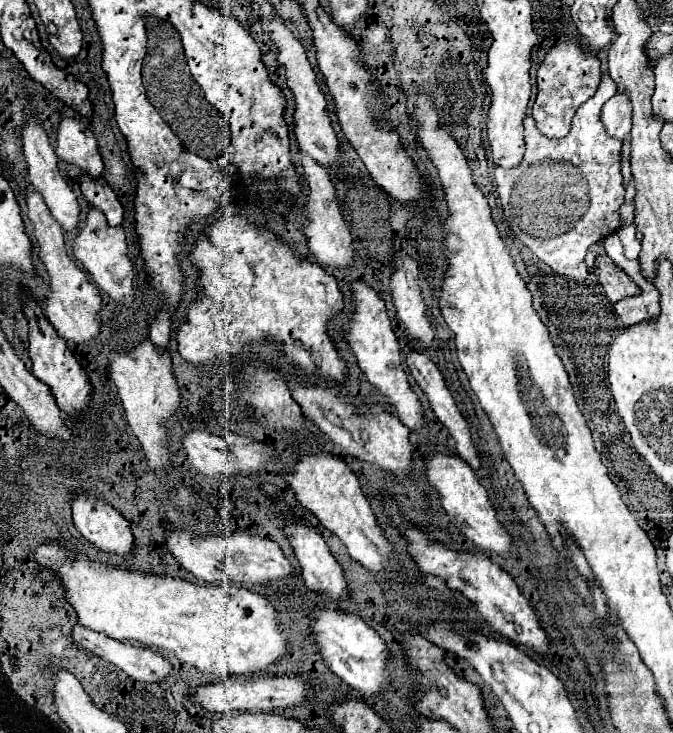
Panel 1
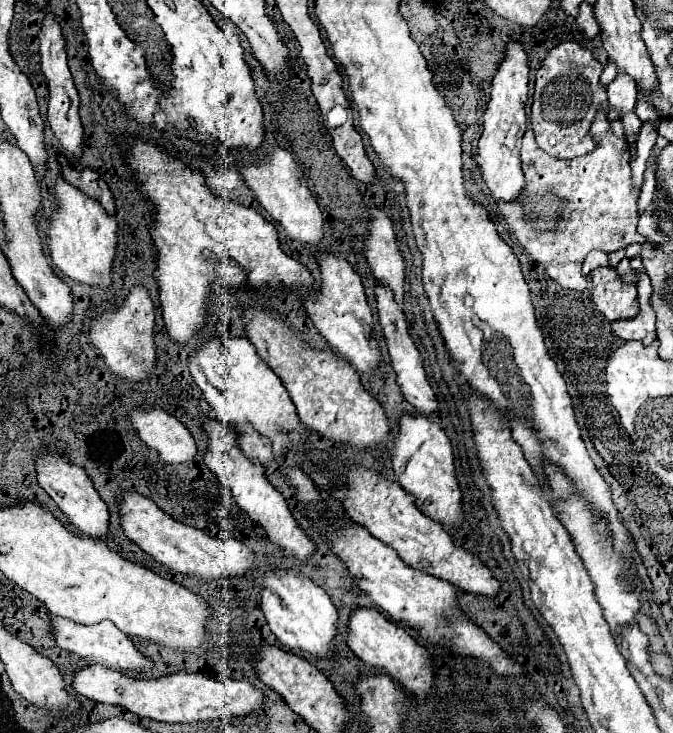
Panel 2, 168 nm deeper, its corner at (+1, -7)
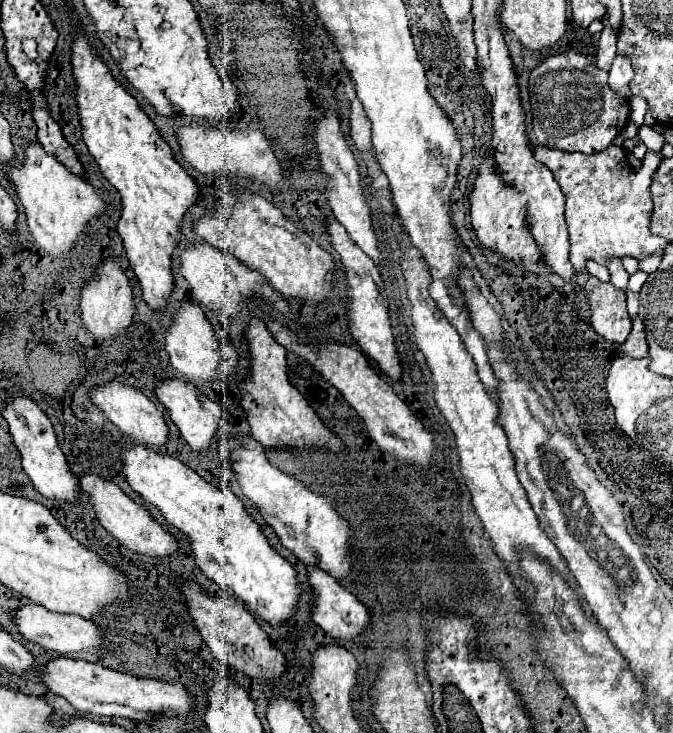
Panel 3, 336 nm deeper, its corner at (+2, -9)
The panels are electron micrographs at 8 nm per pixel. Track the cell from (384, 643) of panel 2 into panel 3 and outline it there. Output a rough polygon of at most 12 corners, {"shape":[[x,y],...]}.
{"shape":[[308,567],[312,621],[336,641],[370,627],[370,611],[334,577]]}

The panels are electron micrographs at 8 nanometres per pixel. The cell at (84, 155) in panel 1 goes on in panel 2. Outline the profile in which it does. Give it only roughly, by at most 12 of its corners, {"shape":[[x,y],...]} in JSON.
{"shape":[[45,15],[41,71],[49,91],[47,119],[63,149],[83,149],[79,95],[65,39]]}

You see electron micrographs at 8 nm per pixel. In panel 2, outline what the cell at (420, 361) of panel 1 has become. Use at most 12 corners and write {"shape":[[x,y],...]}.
{"shape":[[375,281],[375,309],[403,397],[437,409],[393,291]]}

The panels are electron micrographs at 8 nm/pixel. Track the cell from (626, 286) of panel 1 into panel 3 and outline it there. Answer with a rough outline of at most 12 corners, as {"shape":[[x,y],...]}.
{"shape":[[590,277],[590,323],[610,343],[626,341],[626,293]]}

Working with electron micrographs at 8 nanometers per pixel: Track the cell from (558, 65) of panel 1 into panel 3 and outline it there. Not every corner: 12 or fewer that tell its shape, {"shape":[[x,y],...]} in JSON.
{"shape":[[568,49],[530,73],[540,145],[586,155],[628,123],[608,73]]}

